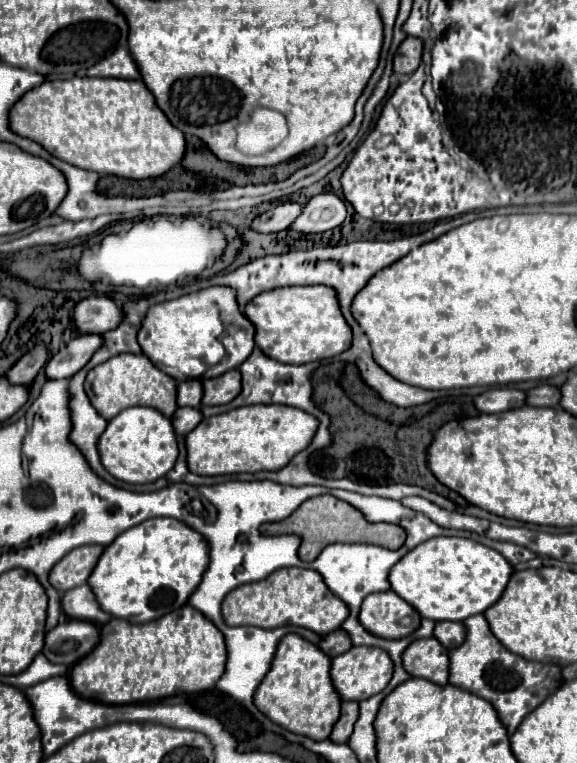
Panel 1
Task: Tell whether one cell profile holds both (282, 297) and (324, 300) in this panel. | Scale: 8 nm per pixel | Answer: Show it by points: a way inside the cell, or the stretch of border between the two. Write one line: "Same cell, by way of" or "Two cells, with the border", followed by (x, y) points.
Same cell, by way of (316, 294)

